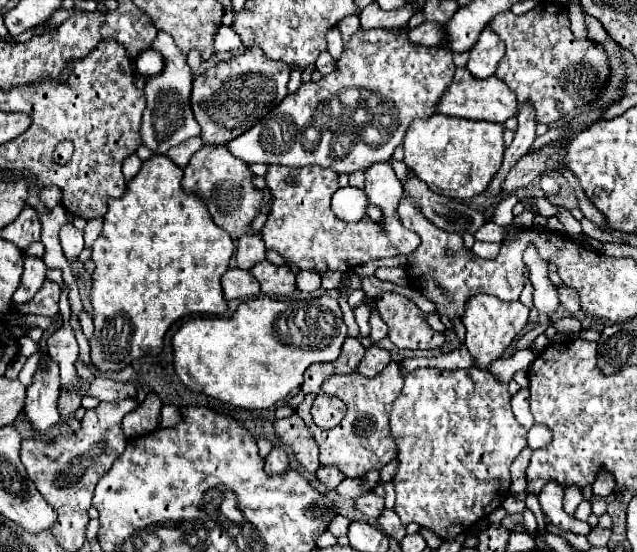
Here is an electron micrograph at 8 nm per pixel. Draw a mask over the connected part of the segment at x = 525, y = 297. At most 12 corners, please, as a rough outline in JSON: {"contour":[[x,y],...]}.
{"contour":[[525,266],[525,284],[519,301],[529,309],[534,308],[534,288],[529,280]]}

